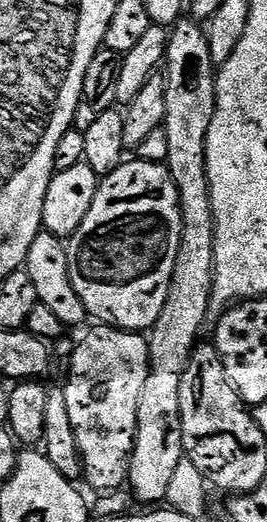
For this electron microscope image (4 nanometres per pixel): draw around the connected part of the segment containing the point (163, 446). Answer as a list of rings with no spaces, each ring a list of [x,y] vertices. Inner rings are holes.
[[[195,19],[180,20],[170,30],[167,38],[165,58],[167,90],[163,129],[168,133],[168,157],[165,164],[177,187],[181,207],[181,247],[177,251],[177,263],[173,267],[173,279],[169,283],[169,295],[165,299],[165,307],[161,307],[161,315],[157,315],[157,323],[151,326],[147,337],[149,371],[145,379],[145,391],[141,391],[139,430],[135,436],[135,450],[131,453],[129,474],[129,489],[134,494],[134,500],[139,503],[141,501],[166,502],[169,483],[173,480],[173,475],[177,475],[177,467],[185,460],[181,425],[181,379],[185,375],[185,367],[189,367],[189,359],[196,345],[200,344],[199,332],[202,331],[203,324],[209,321],[211,288],[215,282],[215,220],[207,174],[207,136],[215,110],[216,76],[217,67],[211,62],[204,26]]]

